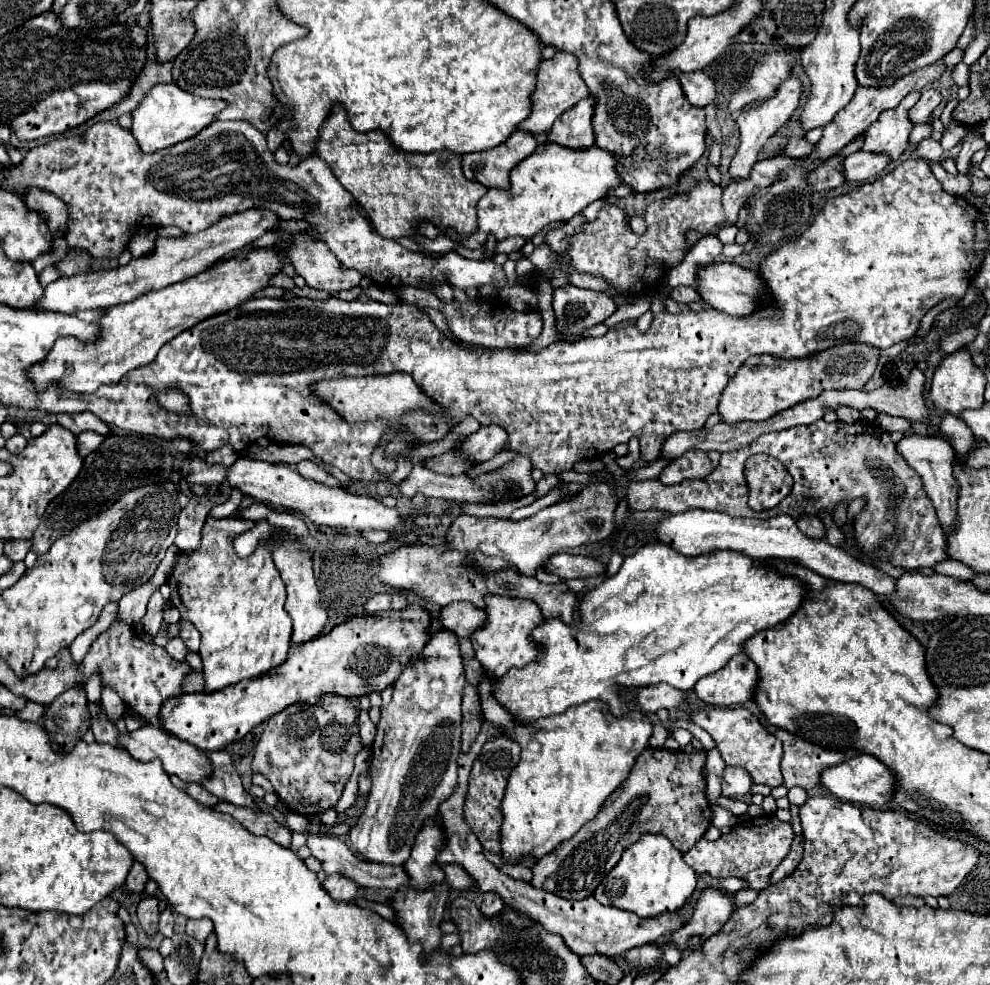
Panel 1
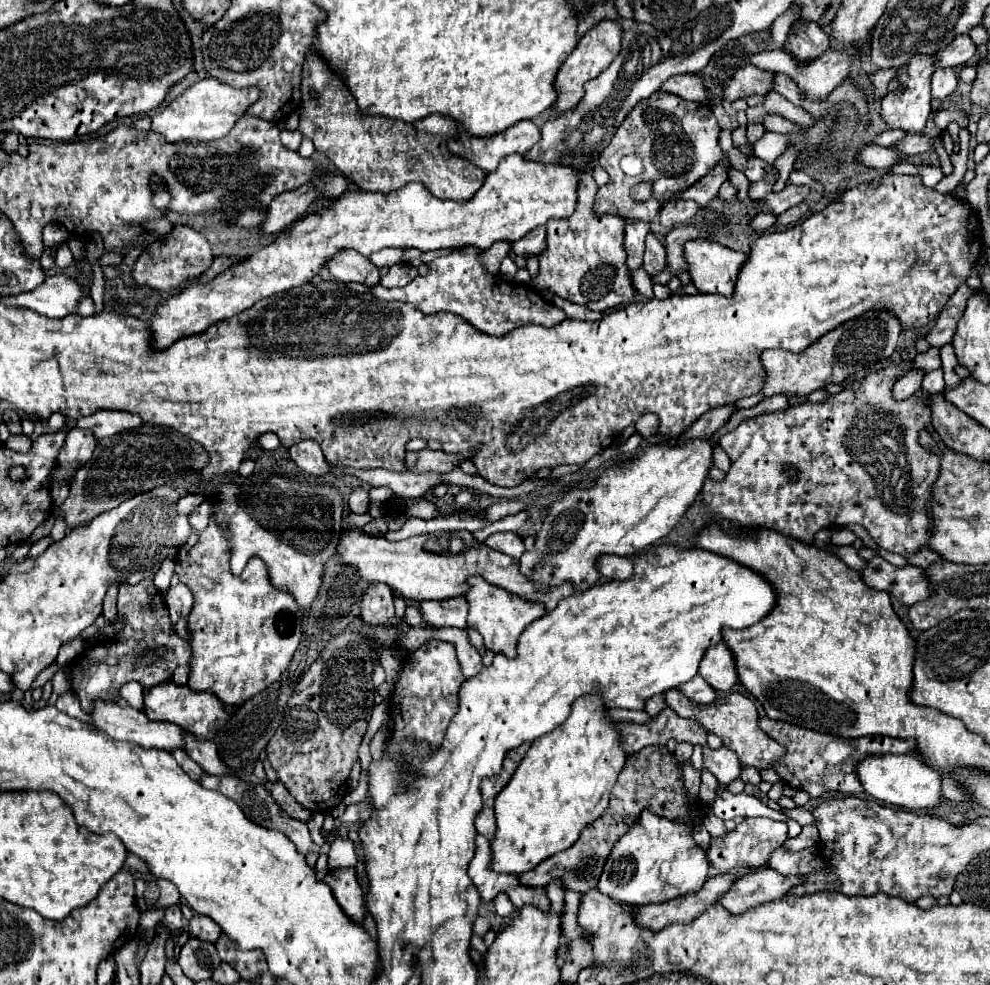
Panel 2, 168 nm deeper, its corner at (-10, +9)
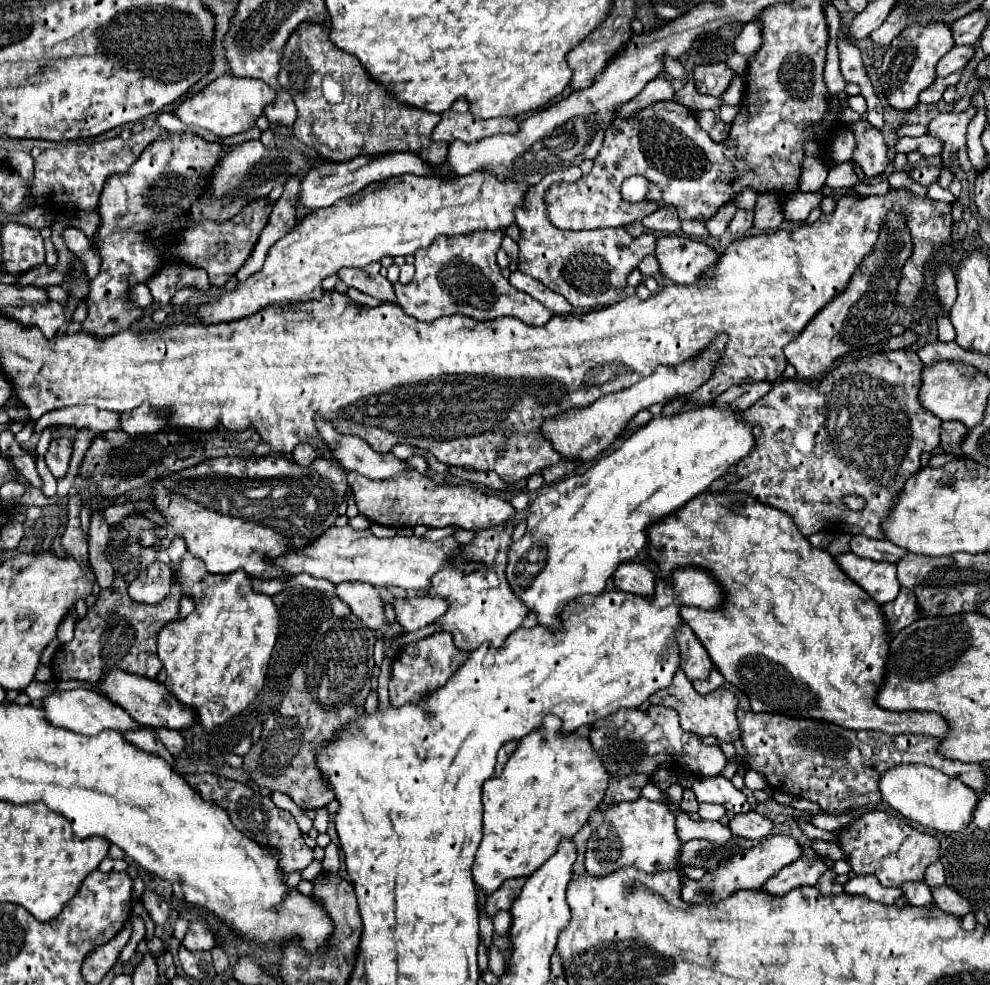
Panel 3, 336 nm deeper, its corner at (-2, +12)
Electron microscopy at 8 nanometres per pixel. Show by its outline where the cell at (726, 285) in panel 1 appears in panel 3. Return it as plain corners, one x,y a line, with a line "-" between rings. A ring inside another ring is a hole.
662,235
656,239
654,257
664,277
678,285
692,285
720,255
708,245
684,235

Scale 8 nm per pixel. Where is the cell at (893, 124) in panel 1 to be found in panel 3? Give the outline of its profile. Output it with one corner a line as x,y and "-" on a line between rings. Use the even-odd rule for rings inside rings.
912,23
898,37
894,37
878,69
882,91
888,97
888,103
900,111
914,109
918,105
918,93
934,83
936,63
942,59
944,53
948,53
950,47
954,47
954,41
952,29
946,23

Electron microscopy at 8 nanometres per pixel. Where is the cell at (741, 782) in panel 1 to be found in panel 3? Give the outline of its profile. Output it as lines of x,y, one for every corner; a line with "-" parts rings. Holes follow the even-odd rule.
652,705
644,713
640,709
620,709
618,713
594,723
588,739
612,777
636,773
652,777
660,765
668,765
674,771
686,769
696,777
714,777
720,775
726,765
726,755
718,745
704,745
698,735
684,731
680,727
678,713
662,705

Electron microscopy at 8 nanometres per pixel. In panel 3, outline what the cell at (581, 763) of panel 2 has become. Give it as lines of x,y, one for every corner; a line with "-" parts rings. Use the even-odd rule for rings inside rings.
544,717
542,729
538,729
538,733
530,733
526,741
518,743
518,749
504,765
500,777
488,779
482,787
484,837
480,841
472,873
474,885
484,891
486,897
498,891
504,881
530,877
536,869
540,869
556,853
556,845
562,837
578,833
578,829
588,821
588,813
598,807
608,789
610,775
606,775
602,763
594,757
588,739
578,735
558,737
560,725
558,717

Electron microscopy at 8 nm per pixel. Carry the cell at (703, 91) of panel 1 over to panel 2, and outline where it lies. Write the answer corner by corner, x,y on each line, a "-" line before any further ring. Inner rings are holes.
700,74
672,76
670,80
666,80
666,84
662,84
662,90
674,92
674,94
682,96
684,100
692,100
692,102
700,102
700,104
706,104
710,100
706,82
700,78

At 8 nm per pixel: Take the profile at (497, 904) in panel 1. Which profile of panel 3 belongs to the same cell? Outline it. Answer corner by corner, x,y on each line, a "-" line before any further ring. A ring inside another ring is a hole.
508,911
498,913
498,917
494,917
494,929
498,935
508,935
508,929
512,925
512,915

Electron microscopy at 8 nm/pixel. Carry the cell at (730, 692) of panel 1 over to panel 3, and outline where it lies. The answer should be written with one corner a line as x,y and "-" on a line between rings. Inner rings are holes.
686,623
676,629
676,639
680,647
680,669
686,673
686,677
690,681
706,679
714,667
712,659

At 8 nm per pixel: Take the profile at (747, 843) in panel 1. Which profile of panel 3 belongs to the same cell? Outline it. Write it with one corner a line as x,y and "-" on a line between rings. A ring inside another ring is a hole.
748,811
730,821
730,831
742,839
764,839
772,831
772,821
756,811

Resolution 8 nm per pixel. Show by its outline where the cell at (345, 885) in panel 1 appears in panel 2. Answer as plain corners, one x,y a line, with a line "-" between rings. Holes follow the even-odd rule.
340,868
340,870
330,870
324,878
324,882
332,888
332,894
336,896
338,904
342,906
342,910
346,910
346,914
356,920
362,922
364,920
364,892
358,884
356,878
356,870
354,868

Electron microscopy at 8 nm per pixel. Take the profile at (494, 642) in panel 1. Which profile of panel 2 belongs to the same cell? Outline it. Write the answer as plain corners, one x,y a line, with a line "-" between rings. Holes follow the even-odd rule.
468,580
470,590
464,594
470,604
470,616
468,626
478,630
484,638
484,646
492,650
494,654
504,654
506,658
518,656
518,638
524,632
524,628
534,622
536,618
546,614
546,608
542,602
532,602
522,596
516,596
504,588
498,588
494,584
488,584
486,580

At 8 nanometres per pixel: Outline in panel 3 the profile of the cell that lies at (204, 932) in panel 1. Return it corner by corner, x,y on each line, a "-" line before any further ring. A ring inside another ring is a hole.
190,923
182,945
190,951
210,951
214,949
214,937
202,923

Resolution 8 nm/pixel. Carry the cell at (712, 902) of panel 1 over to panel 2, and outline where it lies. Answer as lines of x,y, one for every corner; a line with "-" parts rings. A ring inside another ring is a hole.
768,868
760,874
746,874
744,878
738,878
716,904
724,906
730,914
744,914
758,904
782,898
800,882
800,876
782,876

